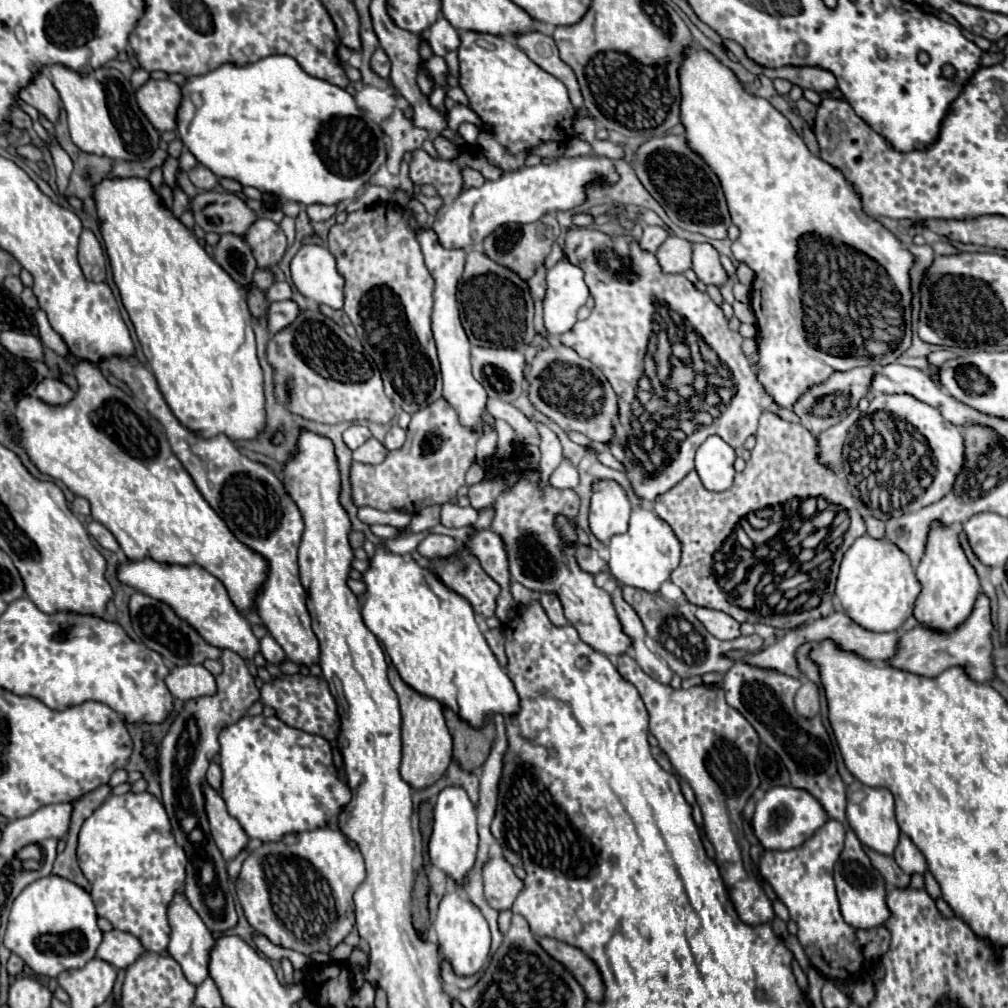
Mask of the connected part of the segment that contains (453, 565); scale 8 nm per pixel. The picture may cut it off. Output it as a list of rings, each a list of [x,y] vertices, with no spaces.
[[[462,548],[454,560],[432,562],[428,568],[436,572],[448,588],[464,596],[480,618],[494,616],[500,586],[482,570],[478,558],[466,548]]]

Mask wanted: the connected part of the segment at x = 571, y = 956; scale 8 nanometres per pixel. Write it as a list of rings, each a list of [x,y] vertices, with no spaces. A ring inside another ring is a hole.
[[[538,938],[540,946],[544,946],[544,950],[548,950],[548,954],[552,954],[552,958],[556,958],[584,988],[586,996],[594,1002],[602,1000],[604,994],[604,984],[600,978],[600,972],[596,968],[596,964],[578,948],[568,946],[564,942],[556,942],[554,938]]]

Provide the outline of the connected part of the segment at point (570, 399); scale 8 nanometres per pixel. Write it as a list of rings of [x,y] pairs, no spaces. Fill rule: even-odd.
[[[562,344],[548,346],[540,350],[530,368],[530,388],[532,404],[552,418],[558,426],[568,432],[580,432],[594,442],[608,444],[614,434],[614,418],[618,410],[618,398],[604,374],[586,358],[578,356],[572,348]]]

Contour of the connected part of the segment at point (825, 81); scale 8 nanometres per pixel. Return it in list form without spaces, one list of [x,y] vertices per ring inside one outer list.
[[[784,66],[784,68],[764,68],[764,76],[770,80],[784,78],[804,90],[816,90],[816,92],[832,92],[836,88],[836,78],[822,68],[796,68],[796,66]]]

